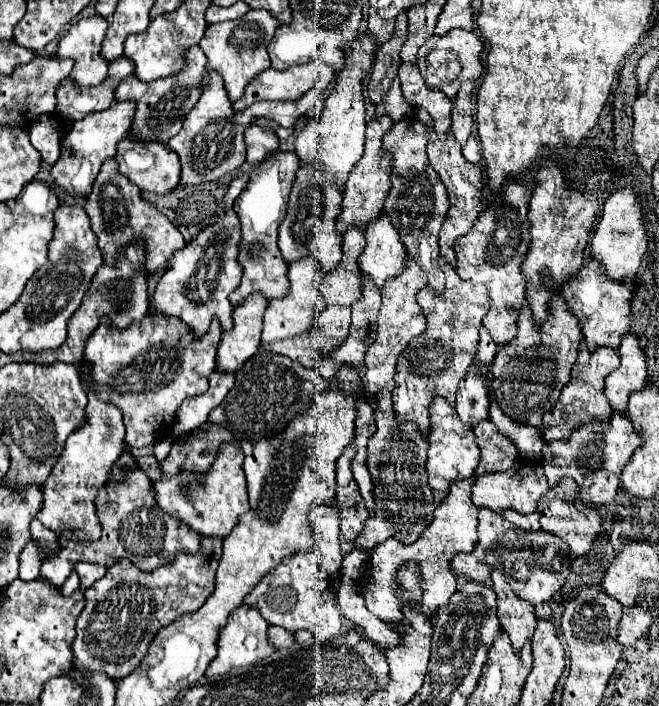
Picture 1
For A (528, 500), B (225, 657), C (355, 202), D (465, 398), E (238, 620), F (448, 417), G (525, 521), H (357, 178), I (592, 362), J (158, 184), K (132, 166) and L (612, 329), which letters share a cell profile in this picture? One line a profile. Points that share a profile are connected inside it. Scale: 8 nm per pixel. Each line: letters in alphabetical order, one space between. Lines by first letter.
A
B E
C H
D
F
G
I
J K
L

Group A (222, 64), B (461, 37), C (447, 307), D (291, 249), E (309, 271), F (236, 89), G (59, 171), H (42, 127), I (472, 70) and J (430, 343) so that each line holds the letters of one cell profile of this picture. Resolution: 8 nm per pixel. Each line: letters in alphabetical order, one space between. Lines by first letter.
A F
B I
C J
D
E
G
H

